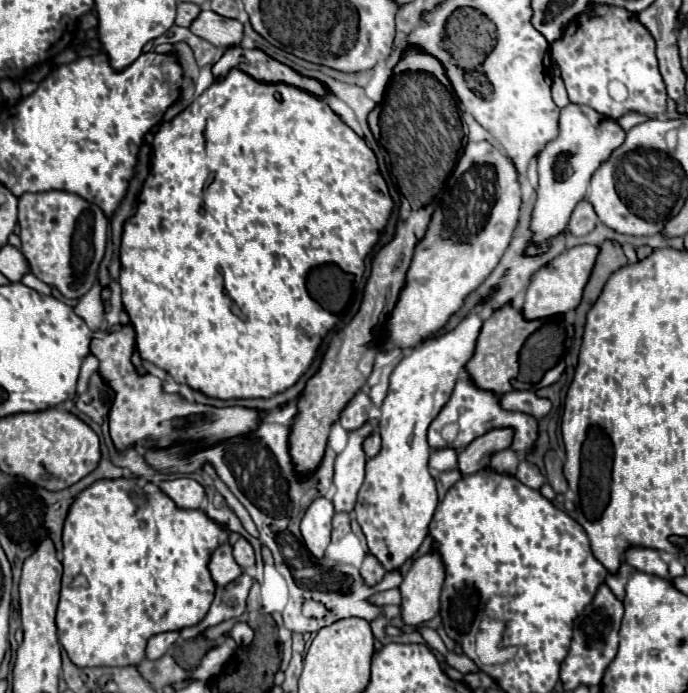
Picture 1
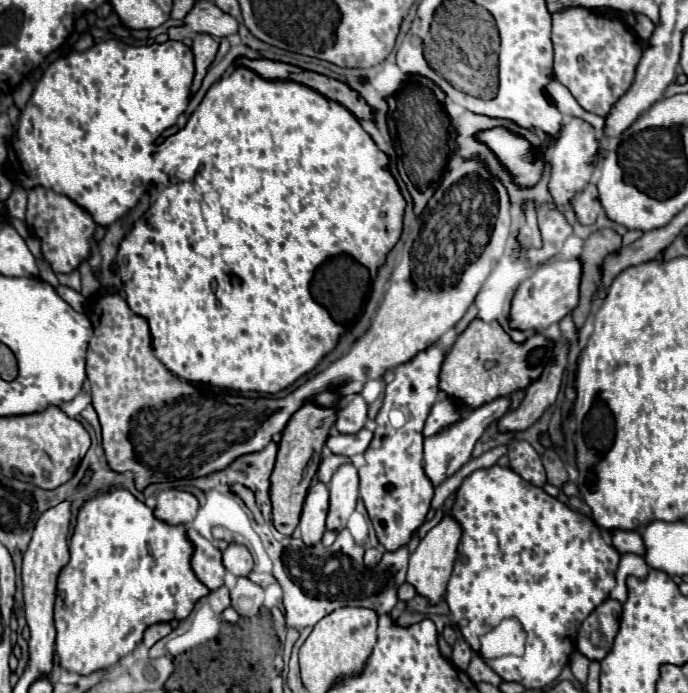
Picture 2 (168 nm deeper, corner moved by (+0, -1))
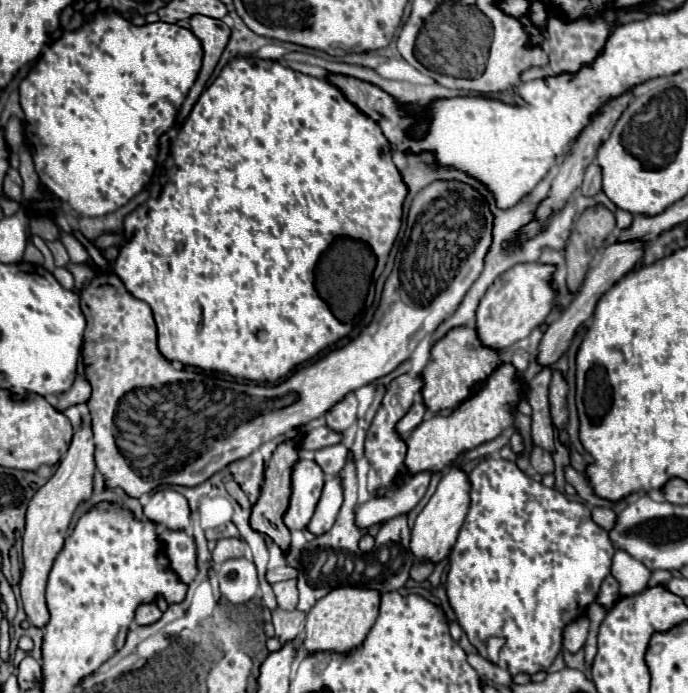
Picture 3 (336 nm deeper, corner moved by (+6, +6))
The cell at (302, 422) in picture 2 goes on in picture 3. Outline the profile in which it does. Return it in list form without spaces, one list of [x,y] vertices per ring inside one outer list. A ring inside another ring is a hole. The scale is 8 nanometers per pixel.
[[[297,430],[297,436],[295,438],[285,440],[285,442],[281,442],[275,448],[275,452],[273,452],[273,456],[271,456],[267,468],[265,468],[265,482],[263,482],[263,488],[261,488],[261,496],[259,496],[257,504],[253,506],[253,514],[251,514],[253,528],[257,532],[263,532],[269,538],[273,538],[275,544],[281,546],[281,550],[287,550],[289,548],[289,528],[285,526],[283,516],[285,516],[285,512],[289,508],[289,498],[291,498],[291,472],[293,472],[295,462],[299,460],[299,444],[301,444],[303,436],[305,434],[301,430]]]

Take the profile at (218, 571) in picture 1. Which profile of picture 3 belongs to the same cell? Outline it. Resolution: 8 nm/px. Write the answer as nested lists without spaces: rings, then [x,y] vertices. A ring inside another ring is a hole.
[[[161,530],[159,536],[165,542],[165,550],[173,570],[183,582],[191,584],[199,574],[195,538],[189,536],[185,530]]]

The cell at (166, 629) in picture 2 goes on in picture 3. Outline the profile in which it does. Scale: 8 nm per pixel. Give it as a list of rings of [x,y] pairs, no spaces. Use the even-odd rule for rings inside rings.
[[[155,602],[141,604],[137,608],[137,614],[135,614],[135,624],[137,626],[149,626],[149,624],[155,624],[159,618],[161,618],[161,610],[157,608]]]

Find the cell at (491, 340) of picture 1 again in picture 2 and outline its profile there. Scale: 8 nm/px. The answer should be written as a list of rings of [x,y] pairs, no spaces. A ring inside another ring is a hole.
[[[471,321],[443,359],[439,387],[449,399],[455,399],[459,407],[465,405],[467,409],[475,409],[497,397],[511,395],[513,391],[525,389],[537,377],[537,367],[531,367],[527,361],[529,353],[537,347],[547,347],[547,339],[541,333],[519,345],[511,341],[497,321]]]

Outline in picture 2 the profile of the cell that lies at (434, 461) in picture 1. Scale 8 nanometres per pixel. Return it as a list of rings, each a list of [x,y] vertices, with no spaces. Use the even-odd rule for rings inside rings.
[[[499,397],[493,399],[491,403],[485,403],[477,409],[469,409],[467,413],[463,413],[463,419],[459,419],[459,423],[453,423],[451,427],[447,427],[447,431],[439,431],[439,435],[433,435],[431,439],[423,441],[423,461],[425,461],[425,475],[429,477],[429,481],[433,483],[433,487],[441,485],[447,477],[451,477],[463,463],[467,463],[471,459],[471,451],[475,447],[475,443],[481,439],[481,435],[485,433],[485,429],[501,419],[505,413],[509,411],[509,399],[507,397]]]

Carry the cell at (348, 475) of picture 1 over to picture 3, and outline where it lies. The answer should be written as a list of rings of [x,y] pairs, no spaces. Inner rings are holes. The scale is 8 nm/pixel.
[[[331,478],[323,486],[321,500],[317,504],[317,510],[313,514],[313,520],[309,522],[309,528],[313,534],[325,534],[335,524],[335,518],[339,514],[339,508],[343,504],[343,484],[341,478]]]

